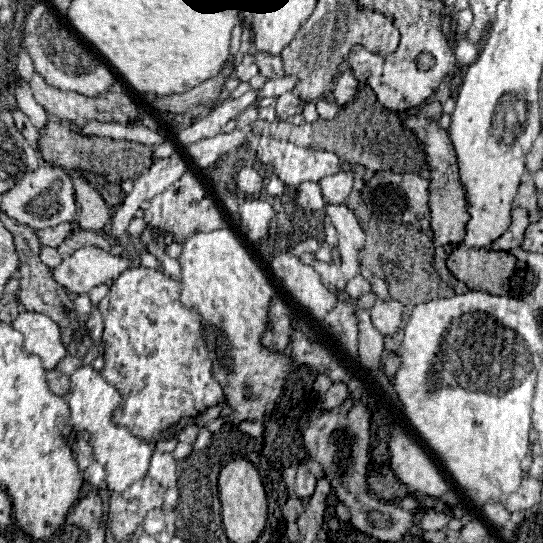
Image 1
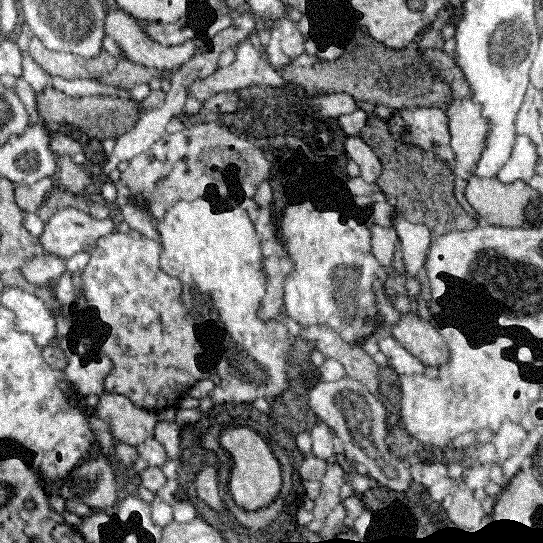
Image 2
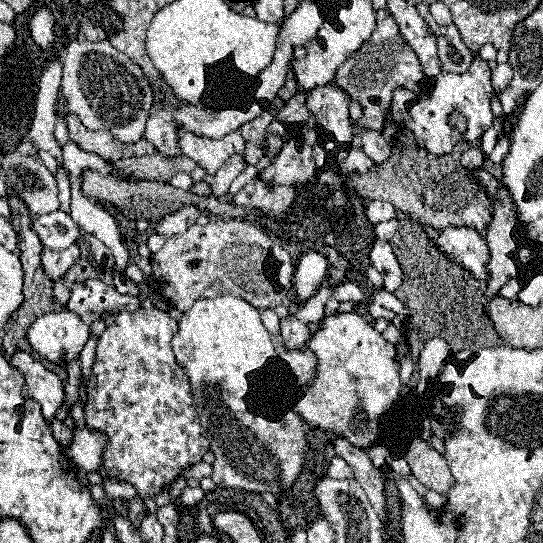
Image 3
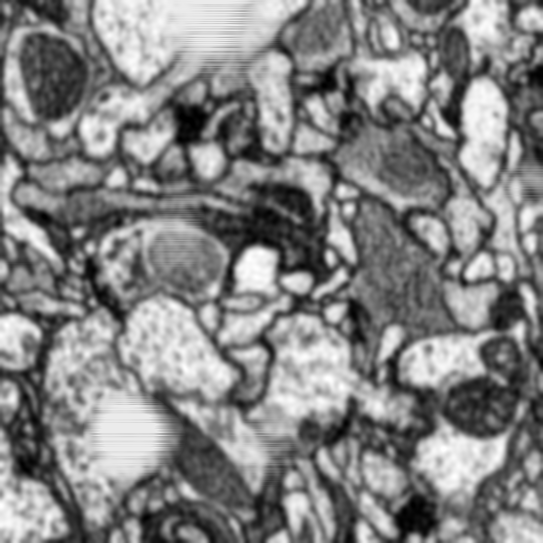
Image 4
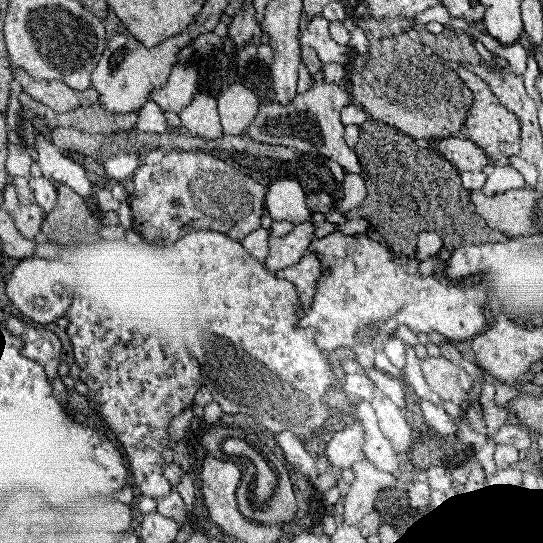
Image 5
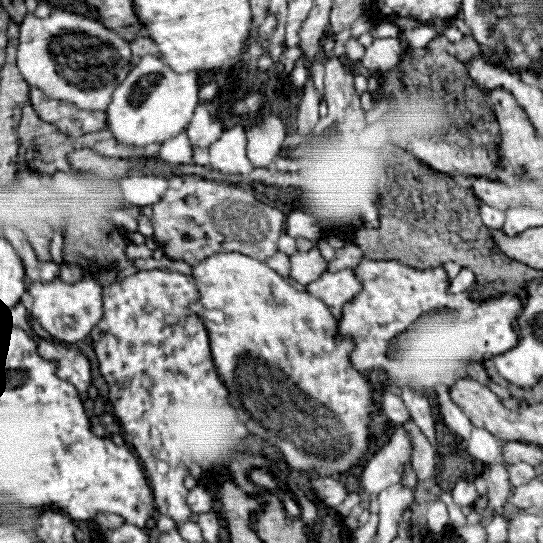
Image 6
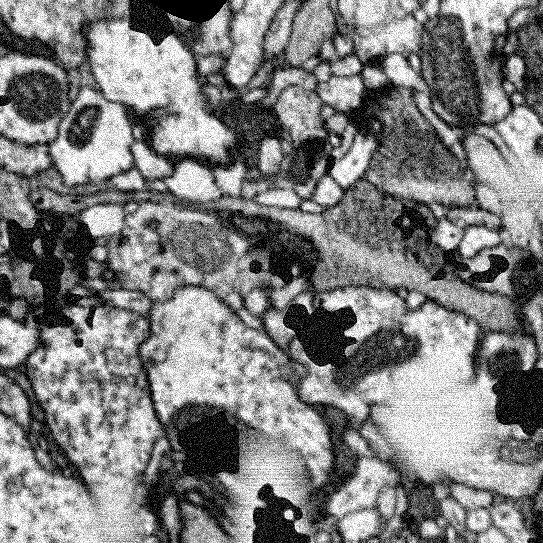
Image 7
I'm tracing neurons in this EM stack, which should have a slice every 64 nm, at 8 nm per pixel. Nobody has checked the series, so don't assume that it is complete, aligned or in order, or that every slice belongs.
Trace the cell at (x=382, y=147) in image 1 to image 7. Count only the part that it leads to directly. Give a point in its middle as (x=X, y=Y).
(x=412, y=163)

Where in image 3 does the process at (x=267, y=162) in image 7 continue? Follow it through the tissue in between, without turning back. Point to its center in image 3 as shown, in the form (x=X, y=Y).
(x=331, y=106)

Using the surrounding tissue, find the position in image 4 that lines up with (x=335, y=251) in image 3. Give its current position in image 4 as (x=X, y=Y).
(x=290, y=237)

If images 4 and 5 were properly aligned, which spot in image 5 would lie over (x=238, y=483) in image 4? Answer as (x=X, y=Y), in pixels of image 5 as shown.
(x=284, y=388)

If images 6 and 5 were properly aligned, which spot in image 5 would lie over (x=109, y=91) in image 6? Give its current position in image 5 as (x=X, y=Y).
(x=88, y=70)

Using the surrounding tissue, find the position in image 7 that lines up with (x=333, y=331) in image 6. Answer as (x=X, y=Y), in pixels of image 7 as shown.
(x=274, y=364)

